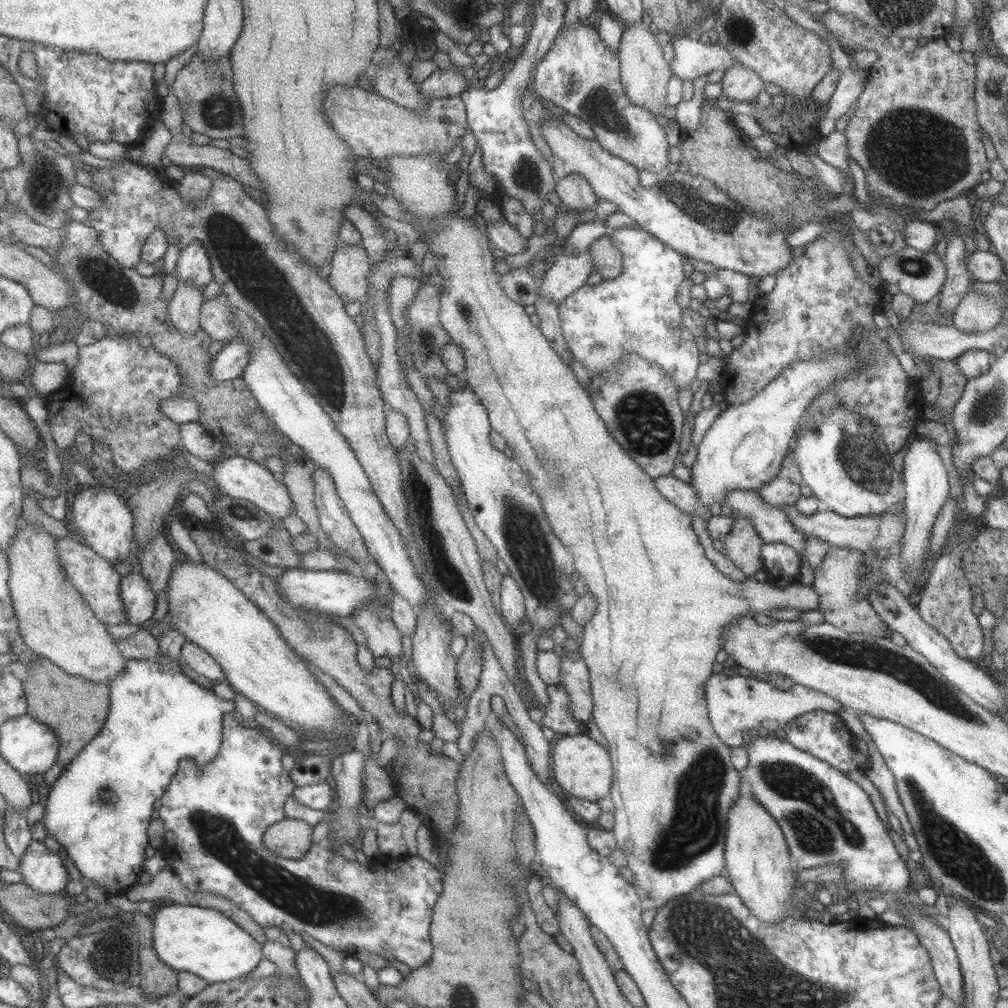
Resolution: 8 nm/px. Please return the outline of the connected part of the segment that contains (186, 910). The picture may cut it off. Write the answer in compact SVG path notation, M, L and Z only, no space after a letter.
M157 904L150 917L153 923L152 946L161 962L173 970L189 971L208 983L245 977L262 958L262 945L217 910Z

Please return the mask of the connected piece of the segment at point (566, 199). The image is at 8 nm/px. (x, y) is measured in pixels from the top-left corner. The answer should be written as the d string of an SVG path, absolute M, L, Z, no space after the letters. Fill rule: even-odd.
M574 173L557 180L554 191L561 201L561 209L566 211L581 213L594 208L598 202L587 181Z

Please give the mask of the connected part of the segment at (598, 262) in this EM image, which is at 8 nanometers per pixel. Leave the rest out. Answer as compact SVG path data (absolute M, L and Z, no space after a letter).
M604 234L595 239L588 246L588 253L593 272L599 273L602 280L619 276L622 271L622 254L609 235Z

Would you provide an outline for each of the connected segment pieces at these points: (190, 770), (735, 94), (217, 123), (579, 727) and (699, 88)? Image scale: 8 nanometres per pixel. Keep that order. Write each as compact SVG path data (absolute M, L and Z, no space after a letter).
M225 713L222 718L222 741L220 749L218 750L217 759L205 766L195 765L189 759L183 759L177 766L177 772L173 774L172 780L169 781L164 794L160 798L161 806L156 811L155 815L165 827L164 841L160 854L169 865L174 873L179 877L179 880L190 891L203 891L210 892L233 902L237 908L243 910L249 915L253 922L256 922L263 928L279 928L282 931L306 932L315 940L319 940L321 944L338 950L351 956L359 950L367 950L373 952L383 958L390 960L398 960L406 964L410 970L415 970L418 966L424 965L429 957L432 955L432 944L430 943L430 936L428 935L430 920L433 914L433 908L437 900L438 894L442 889L442 882L440 879L439 869L434 868L427 860L421 857L409 857L408 853L399 854L396 856L386 856L376 852L372 858L368 859L367 866L360 865L355 861L347 861L343 859L338 852L327 850L322 843L312 845L308 852L305 853L300 859L283 858L279 855L274 855L265 848L262 843L262 834L267 826L271 826L274 822L284 818L283 806L284 800L290 795L290 792L296 787L289 779L288 772L283 770L281 766L281 757L285 752L281 751L281 746L273 741L270 735L259 727L244 727L237 723L231 713Z
M741 64L726 70L720 81L720 95L734 102L754 100L764 88L764 82L759 75Z
M195 53L190 61L176 72L173 94L179 104L182 122L192 132L213 138L242 137L242 110L233 92L232 68L228 56L211 60Z
M559 683L547 685L546 692L549 704L547 704L545 713L539 722L540 726L550 728L556 736L587 735L587 727L573 718L573 715L567 710L567 697L563 686Z
M704 74L692 81L693 95L689 101L681 99L675 106L675 117L673 120L680 126L682 130L697 130L700 125L700 116L703 114L702 105L706 98L703 95L703 86L705 86L706 78Z

